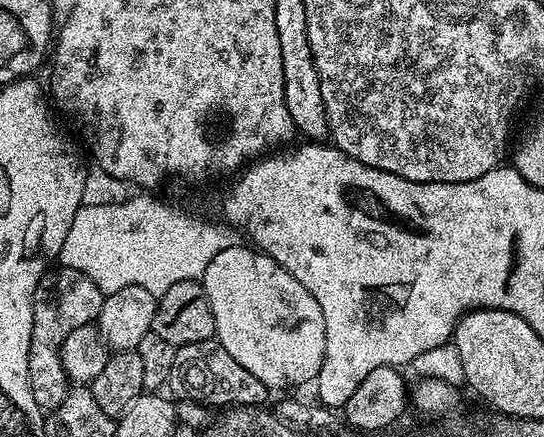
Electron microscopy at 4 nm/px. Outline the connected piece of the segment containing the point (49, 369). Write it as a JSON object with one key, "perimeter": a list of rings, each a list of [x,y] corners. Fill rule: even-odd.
{"perimeter":[[[59,265],[40,279],[33,293],[33,333],[29,341],[29,389],[33,389],[33,401],[37,401],[40,411],[50,413],[65,401],[69,380],[65,365],[61,365],[61,345],[73,329],[98,320],[104,298],[103,291],[77,269]]]}

